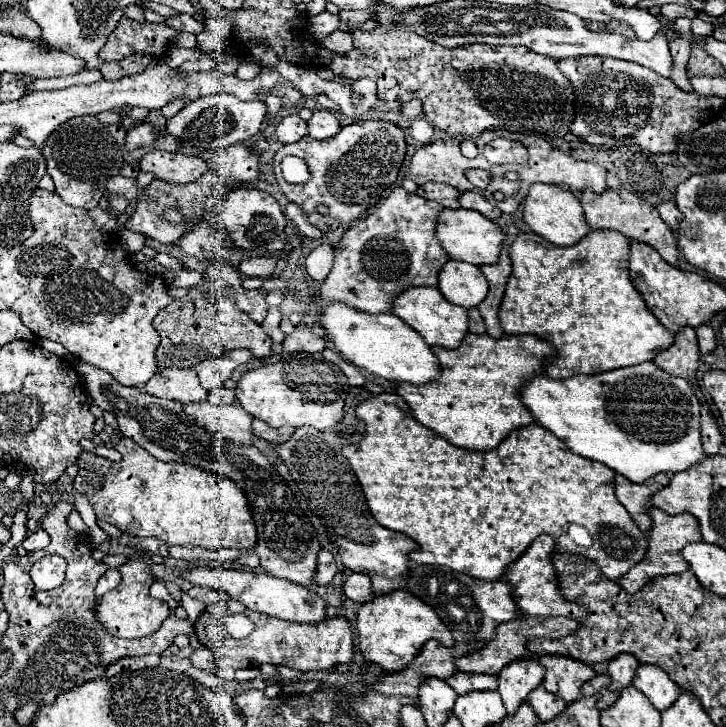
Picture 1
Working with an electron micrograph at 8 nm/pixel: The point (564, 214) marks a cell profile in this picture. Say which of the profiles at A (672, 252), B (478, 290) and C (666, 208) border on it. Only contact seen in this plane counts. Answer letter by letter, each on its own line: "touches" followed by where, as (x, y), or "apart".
A: touches (584, 213)
B: apart
C: apart

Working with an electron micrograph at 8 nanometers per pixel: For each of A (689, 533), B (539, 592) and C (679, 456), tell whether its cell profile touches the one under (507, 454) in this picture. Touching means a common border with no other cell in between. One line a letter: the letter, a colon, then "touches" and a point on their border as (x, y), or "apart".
A: touches (639, 561)
B: touches (528, 547)
C: touches (574, 451)

